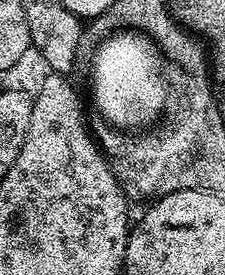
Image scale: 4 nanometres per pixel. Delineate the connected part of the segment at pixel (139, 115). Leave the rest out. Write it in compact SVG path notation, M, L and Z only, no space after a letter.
M127 29L108 36L94 50L94 53L93 93L100 111L98 114L114 127L127 131L137 129L133 127L144 128L158 120L169 101L169 87L166 87L161 73L161 65L163 66L165 60L160 48L148 36Z

